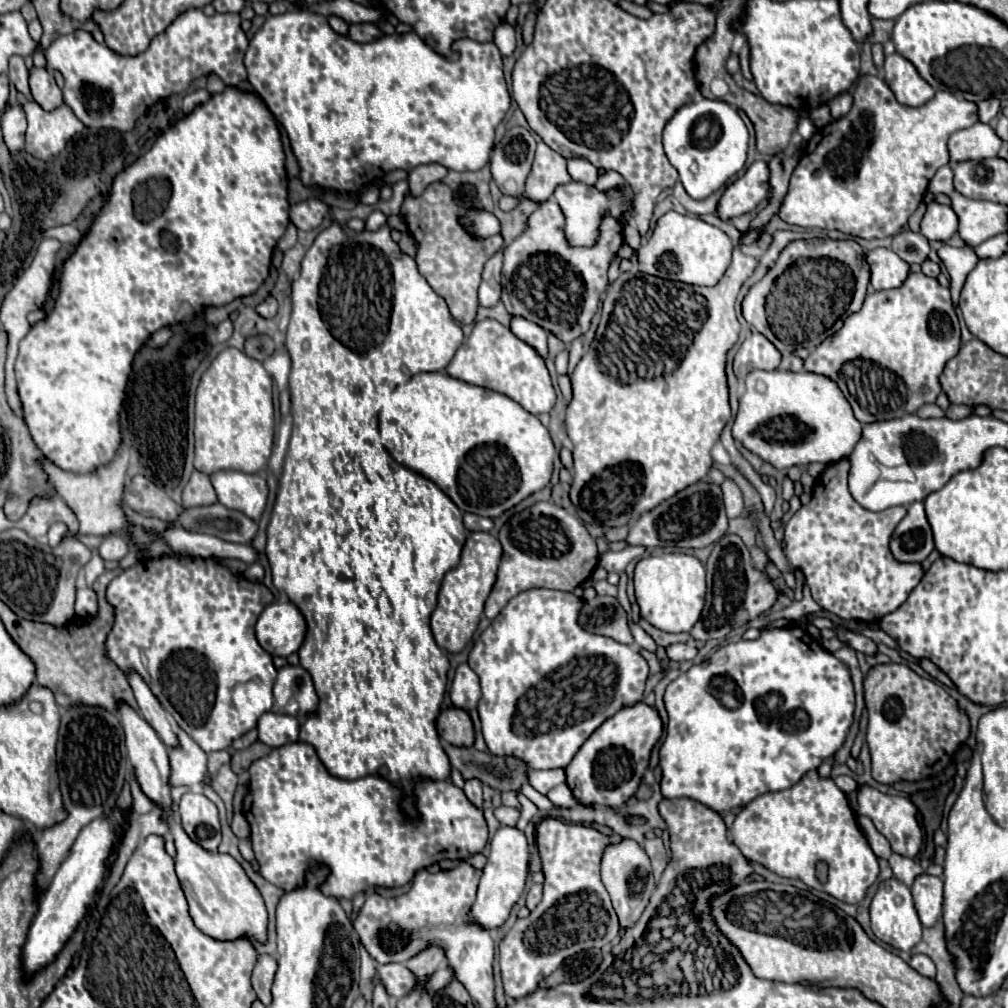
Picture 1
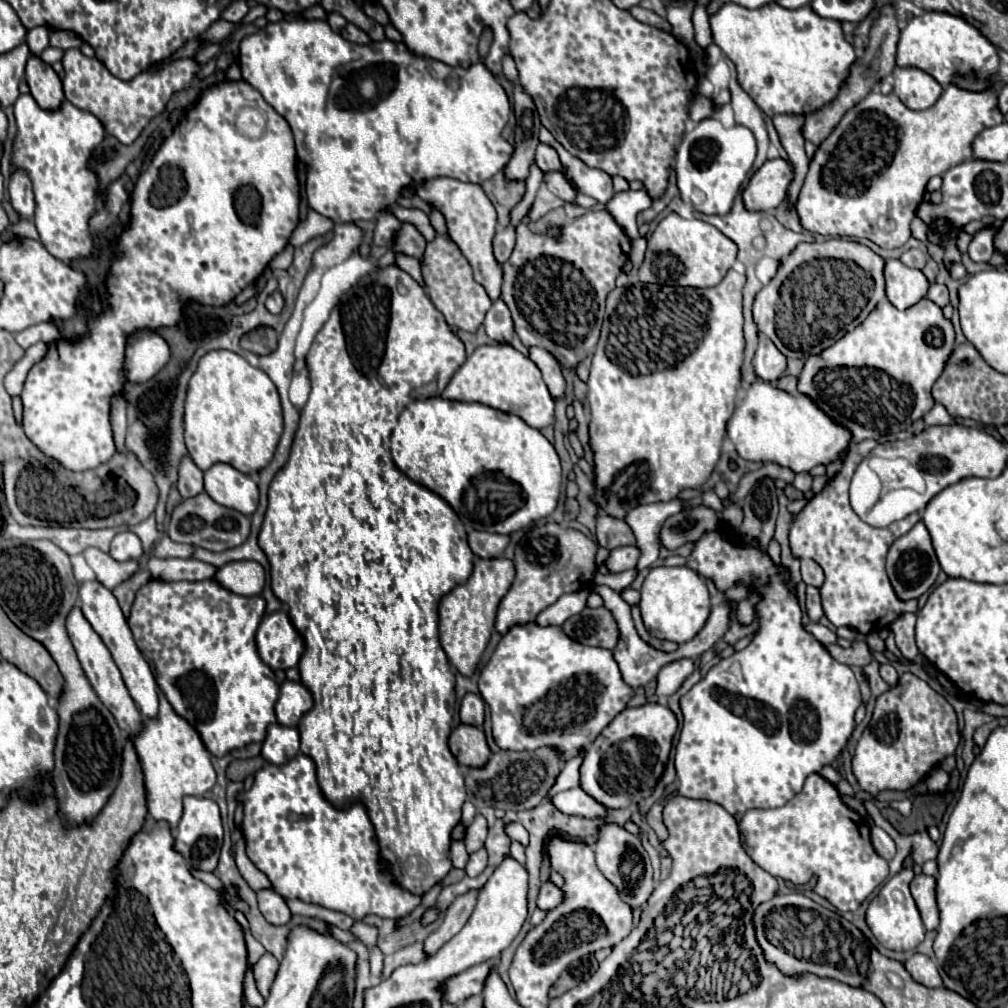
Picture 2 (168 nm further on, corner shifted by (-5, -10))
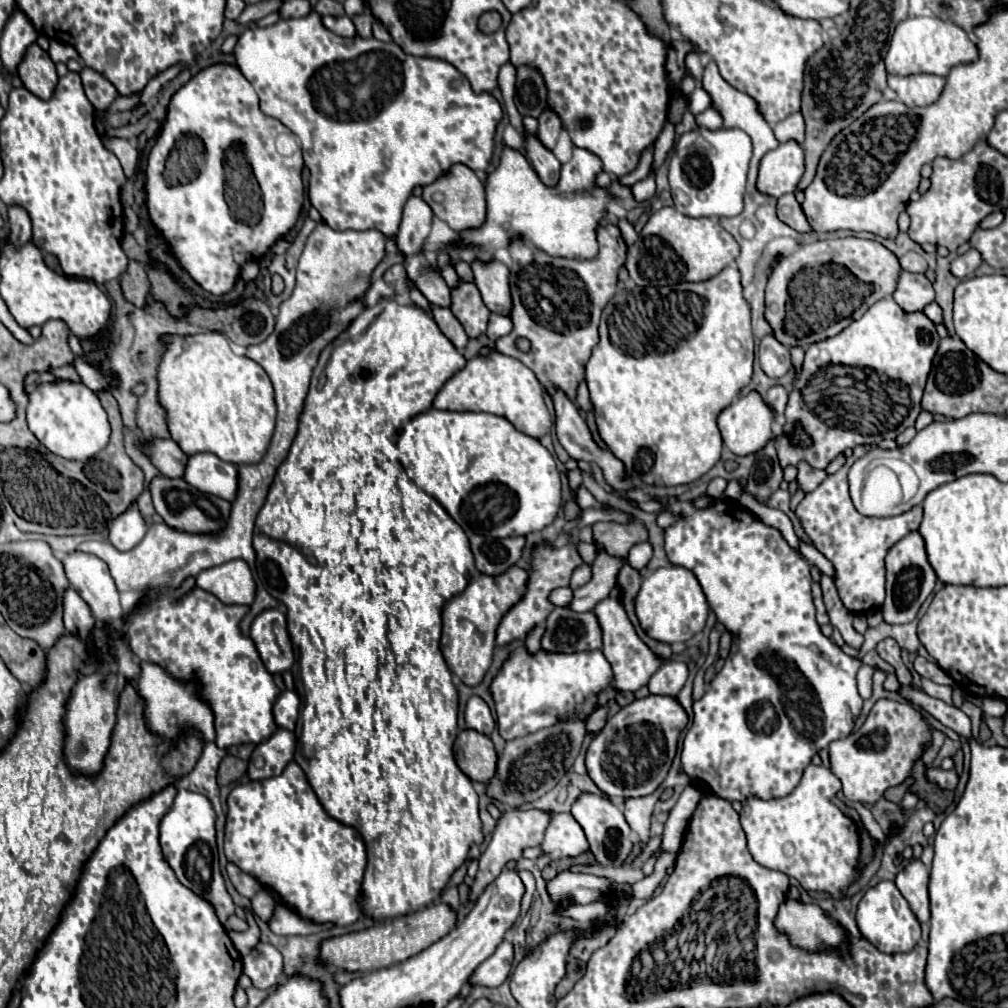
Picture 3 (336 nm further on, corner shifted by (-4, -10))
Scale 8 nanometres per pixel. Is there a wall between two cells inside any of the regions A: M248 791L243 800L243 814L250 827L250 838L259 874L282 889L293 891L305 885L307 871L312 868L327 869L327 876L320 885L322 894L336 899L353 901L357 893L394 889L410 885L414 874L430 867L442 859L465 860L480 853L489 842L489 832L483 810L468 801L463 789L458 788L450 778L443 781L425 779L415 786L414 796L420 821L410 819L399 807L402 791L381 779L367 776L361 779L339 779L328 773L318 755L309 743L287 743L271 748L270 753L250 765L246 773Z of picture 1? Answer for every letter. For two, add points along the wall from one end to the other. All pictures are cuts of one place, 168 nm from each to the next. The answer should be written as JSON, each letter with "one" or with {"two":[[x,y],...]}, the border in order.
{"A":"one"}

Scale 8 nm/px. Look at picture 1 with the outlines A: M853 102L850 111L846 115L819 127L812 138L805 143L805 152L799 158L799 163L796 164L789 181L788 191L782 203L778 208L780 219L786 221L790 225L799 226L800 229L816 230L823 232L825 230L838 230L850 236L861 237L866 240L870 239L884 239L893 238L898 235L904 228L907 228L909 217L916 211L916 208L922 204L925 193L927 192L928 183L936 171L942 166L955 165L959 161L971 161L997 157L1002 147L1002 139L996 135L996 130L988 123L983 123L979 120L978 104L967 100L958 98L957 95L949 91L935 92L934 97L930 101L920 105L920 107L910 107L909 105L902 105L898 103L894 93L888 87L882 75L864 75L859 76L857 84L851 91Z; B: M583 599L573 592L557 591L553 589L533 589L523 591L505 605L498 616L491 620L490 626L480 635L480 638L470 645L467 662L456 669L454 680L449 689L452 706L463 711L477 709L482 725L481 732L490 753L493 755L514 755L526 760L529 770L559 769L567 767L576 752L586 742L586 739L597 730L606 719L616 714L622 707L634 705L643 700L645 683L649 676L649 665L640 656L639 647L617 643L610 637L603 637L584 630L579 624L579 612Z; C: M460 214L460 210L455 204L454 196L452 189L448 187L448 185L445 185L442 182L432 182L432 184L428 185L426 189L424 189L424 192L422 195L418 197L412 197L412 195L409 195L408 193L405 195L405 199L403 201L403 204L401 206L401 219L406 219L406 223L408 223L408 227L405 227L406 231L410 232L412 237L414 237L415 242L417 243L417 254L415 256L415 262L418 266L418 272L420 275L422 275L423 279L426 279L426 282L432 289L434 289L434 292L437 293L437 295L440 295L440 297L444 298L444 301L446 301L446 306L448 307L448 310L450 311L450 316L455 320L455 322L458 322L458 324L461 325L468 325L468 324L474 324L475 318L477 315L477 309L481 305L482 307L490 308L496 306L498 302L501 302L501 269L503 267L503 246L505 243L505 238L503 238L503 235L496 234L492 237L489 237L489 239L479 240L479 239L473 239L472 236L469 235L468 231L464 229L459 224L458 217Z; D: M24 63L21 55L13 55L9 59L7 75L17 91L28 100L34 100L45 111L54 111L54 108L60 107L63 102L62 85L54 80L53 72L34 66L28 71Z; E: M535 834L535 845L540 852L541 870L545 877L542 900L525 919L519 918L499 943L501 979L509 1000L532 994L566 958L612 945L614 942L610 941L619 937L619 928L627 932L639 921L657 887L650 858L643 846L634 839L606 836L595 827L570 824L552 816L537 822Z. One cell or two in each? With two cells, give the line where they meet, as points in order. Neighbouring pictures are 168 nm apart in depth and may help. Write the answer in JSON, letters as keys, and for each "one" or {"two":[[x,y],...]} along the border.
{"A":{"two":[[979,120],[969,126],[959,128],[948,138],[947,149],[952,164]]},"B":{"two":[[467,662],[466,664],[477,676],[480,687],[480,698],[477,702],[477,708]]},"C":{"two":[[501,249],[495,251],[483,266],[478,288],[479,305]]},"D":{"two":[[29,71],[28,92],[32,99]]},"E":{"two":[[618,840],[609,842],[602,849],[598,869],[601,882],[609,894],[620,927]]}}

